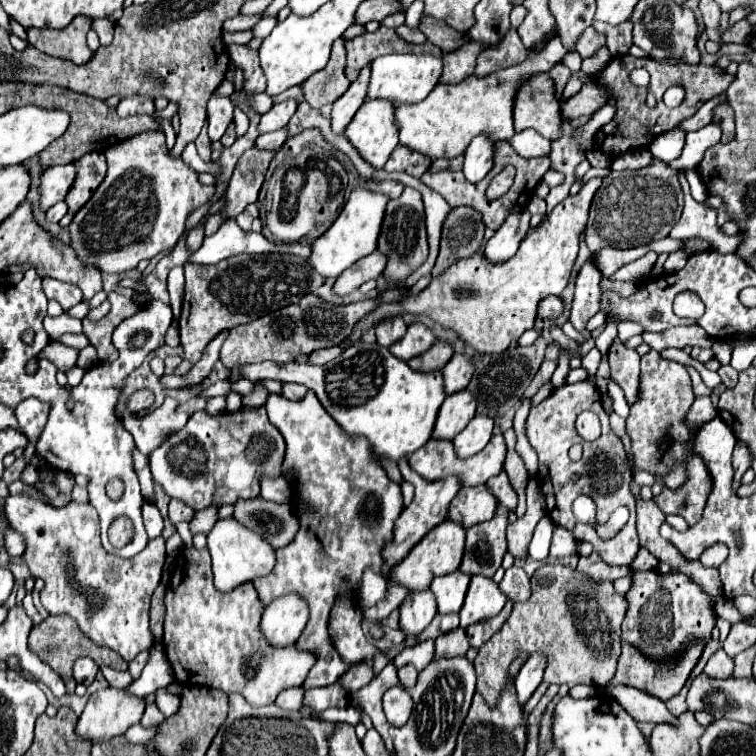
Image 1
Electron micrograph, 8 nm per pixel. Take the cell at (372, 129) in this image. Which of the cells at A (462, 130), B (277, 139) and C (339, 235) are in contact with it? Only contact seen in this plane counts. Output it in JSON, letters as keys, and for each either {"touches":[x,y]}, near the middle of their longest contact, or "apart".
{"A":{"touches":[395,126]},"B":"apart","C":"apart"}

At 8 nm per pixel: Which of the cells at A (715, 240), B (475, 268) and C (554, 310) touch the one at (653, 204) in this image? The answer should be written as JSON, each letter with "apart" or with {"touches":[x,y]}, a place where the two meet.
{"A":{"touches":[684,201]},"B":{"touches":[590,203]},"C":"apart"}

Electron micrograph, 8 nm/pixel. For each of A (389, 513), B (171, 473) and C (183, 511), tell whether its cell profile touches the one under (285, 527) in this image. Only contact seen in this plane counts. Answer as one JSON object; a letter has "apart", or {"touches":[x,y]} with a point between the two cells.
{"A":{"touches":[295,533]},"B":{"touches":[245,499]},"C":"apart"}

